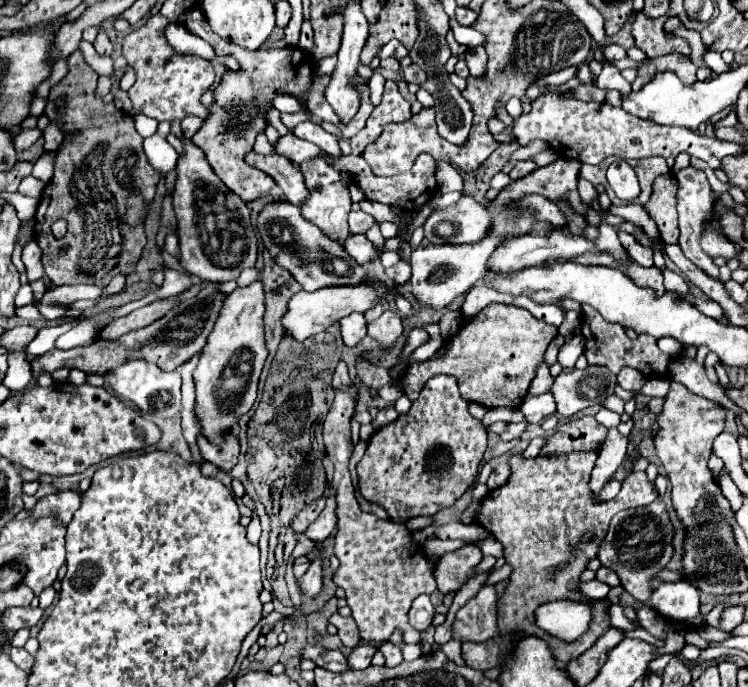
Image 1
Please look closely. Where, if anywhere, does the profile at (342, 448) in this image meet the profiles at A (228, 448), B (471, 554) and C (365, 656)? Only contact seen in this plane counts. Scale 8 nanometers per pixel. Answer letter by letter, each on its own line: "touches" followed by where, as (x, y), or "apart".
A: apart
B: touches (434, 579)
C: touches (369, 643)

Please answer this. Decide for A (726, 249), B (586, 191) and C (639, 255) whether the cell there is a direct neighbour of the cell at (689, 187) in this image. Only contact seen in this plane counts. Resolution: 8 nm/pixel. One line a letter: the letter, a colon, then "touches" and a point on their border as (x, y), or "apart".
A: touches (700, 241)
B: apart
C: apart

